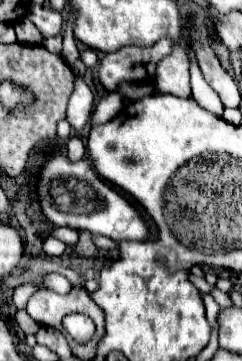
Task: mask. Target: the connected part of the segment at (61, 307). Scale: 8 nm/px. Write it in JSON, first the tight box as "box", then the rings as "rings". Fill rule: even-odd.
{"box":[26,288,104,334],"rings":[[[72,288],[70,294],[62,296],[52,290],[36,290],[32,298],[28,300],[26,312],[40,322],[42,326],[52,326],[62,332],[62,318],[66,312],[82,312],[90,316],[96,324],[96,334],[104,332],[104,310],[90,300],[90,296],[76,288]]]}

